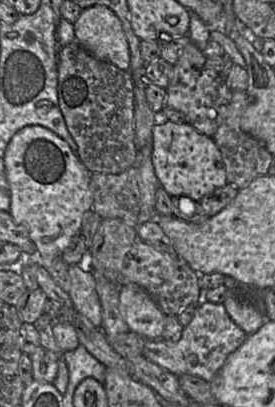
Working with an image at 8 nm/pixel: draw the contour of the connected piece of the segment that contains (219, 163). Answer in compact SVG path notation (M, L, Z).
M158 118L152 129L152 163L160 187L171 197L186 196L198 202L228 183L221 152L213 138L186 122L174 123Z

